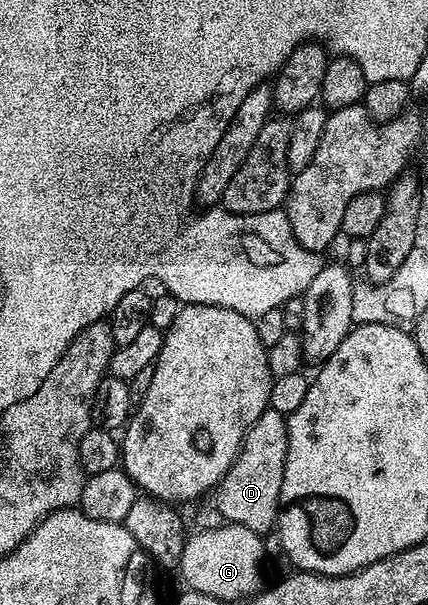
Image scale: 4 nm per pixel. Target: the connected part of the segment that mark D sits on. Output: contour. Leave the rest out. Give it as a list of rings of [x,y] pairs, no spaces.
[[[267,409],[248,429],[238,456],[216,488],[216,506],[227,524],[235,523],[254,530],[261,537],[275,530],[278,522],[278,498],[284,481],[288,453],[287,416]]]

